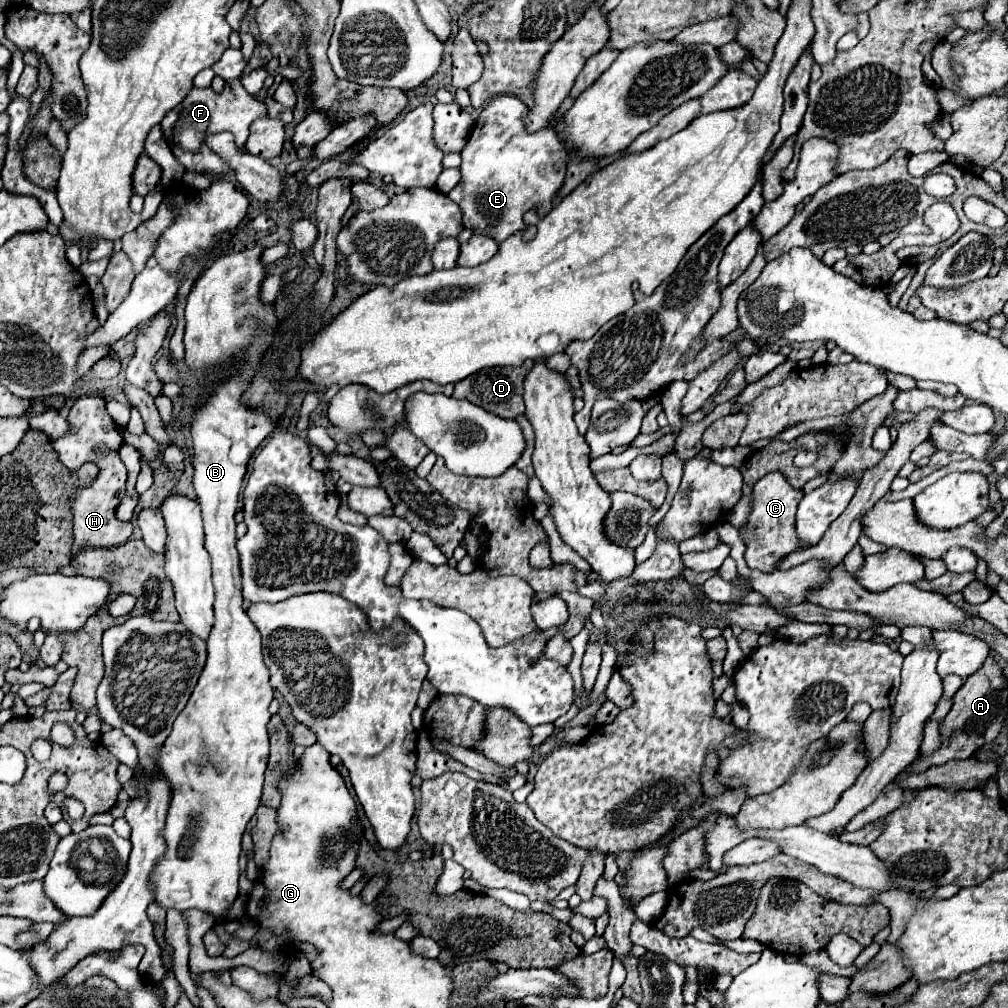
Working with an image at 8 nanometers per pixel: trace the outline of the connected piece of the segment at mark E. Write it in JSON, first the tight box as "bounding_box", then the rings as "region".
{"bounding_box":[448,96,566,242],"region":[[[498,96],[496,100],[486,104],[462,152],[462,166],[460,166],[462,180],[448,194],[448,198],[454,200],[462,210],[464,228],[472,230],[474,234],[490,236],[496,242],[504,242],[514,232],[528,230],[528,226],[524,224],[524,214],[528,210],[536,210],[538,218],[544,216],[552,208],[552,200],[556,192],[560,190],[560,184],[564,182],[566,150],[562,142],[558,140],[556,130],[548,126],[534,134],[524,132],[524,112],[526,110],[528,106],[522,100],[516,100],[516,96]]]}

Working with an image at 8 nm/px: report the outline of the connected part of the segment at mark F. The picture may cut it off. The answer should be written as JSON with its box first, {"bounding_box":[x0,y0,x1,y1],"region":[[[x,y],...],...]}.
{"bounding_box":[160,80,266,178],"region":[[[228,80],[222,94],[216,94],[210,88],[190,90],[190,94],[162,118],[160,126],[162,126],[162,132],[168,140],[172,154],[176,156],[176,160],[182,166],[186,166],[186,170],[210,174],[212,178],[220,178],[228,172],[228,164],[224,164],[224,160],[220,160],[200,140],[204,140],[204,136],[208,136],[208,134],[216,134],[216,132],[226,130],[226,132],[232,132],[236,136],[236,144],[240,144],[240,148],[244,148],[252,120],[262,118],[262,116],[266,116],[266,106],[260,100],[256,100],[254,96],[250,96],[242,88],[240,80]]]}

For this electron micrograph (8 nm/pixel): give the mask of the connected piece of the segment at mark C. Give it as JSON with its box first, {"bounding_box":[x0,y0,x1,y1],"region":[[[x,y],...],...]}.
{"bounding_box":[744,472,802,572],"region":[[[772,472],[752,488],[752,510],[746,518],[746,526],[754,528],[754,534],[746,540],[744,560],[748,568],[756,568],[760,572],[774,572],[778,562],[794,550],[800,550],[802,544],[796,536],[796,506],[802,500],[802,490],[788,486],[784,476]]]}

